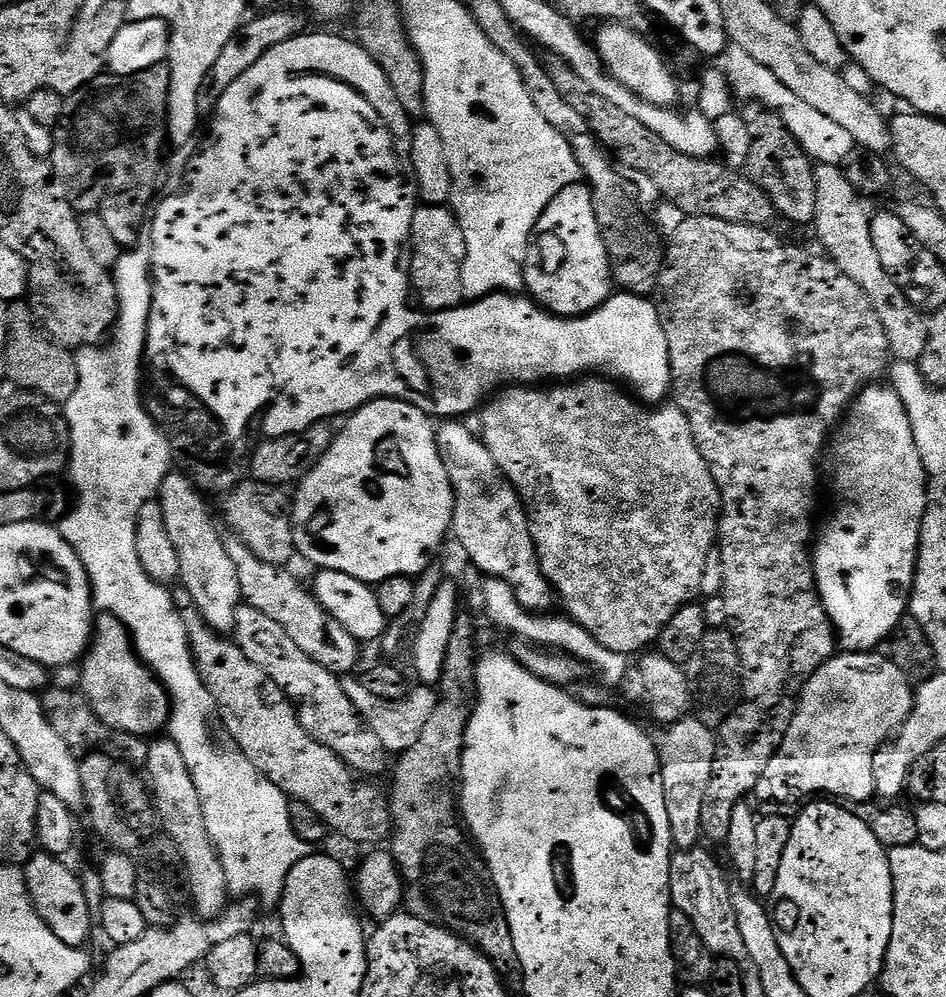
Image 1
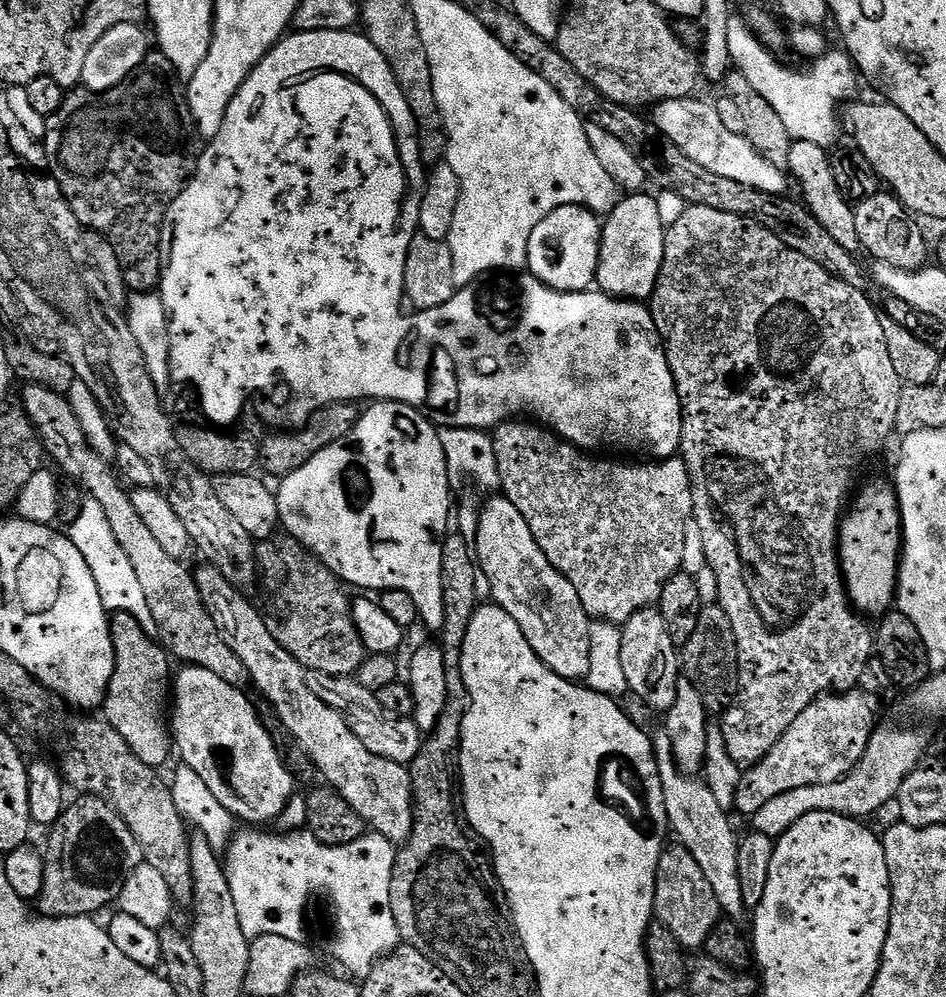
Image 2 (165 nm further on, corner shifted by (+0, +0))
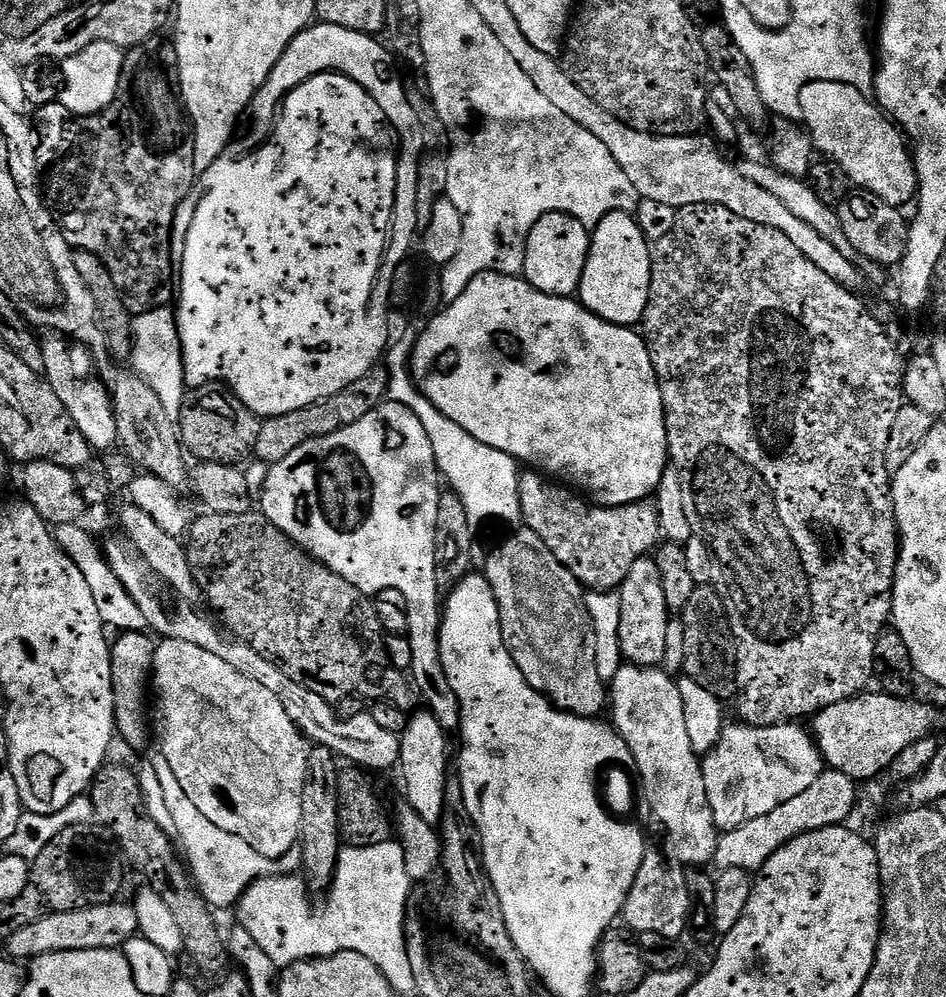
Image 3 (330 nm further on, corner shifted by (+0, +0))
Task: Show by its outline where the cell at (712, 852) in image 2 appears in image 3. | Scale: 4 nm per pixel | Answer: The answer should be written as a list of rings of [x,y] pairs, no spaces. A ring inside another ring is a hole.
[[[621,665],[618,674],[610,682],[610,712],[611,708],[614,714],[613,727],[626,746],[630,746],[630,754],[634,754],[634,762],[640,771],[640,783],[644,786],[643,799],[652,803],[657,822],[668,831],[668,840],[672,843],[671,855],[684,866],[711,865],[716,859],[720,836],[710,810],[710,798],[706,798],[701,757],[694,746],[690,746],[690,737],[686,735],[686,716],[679,683],[667,671],[657,667]]]

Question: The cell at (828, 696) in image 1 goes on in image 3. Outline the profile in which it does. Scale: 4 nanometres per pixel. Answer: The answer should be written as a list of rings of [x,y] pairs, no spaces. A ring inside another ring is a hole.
[[[796,722],[775,724],[769,728],[753,728],[751,724],[735,723],[725,727],[716,749],[707,753],[702,760],[706,798],[710,798],[710,810],[721,833],[738,830],[738,826],[746,826],[746,822],[762,818],[762,814],[770,814],[770,810],[778,810],[778,806],[790,802],[790,798],[795,798],[802,794],[802,790],[818,782],[820,775],[826,771],[824,757],[807,727]]]

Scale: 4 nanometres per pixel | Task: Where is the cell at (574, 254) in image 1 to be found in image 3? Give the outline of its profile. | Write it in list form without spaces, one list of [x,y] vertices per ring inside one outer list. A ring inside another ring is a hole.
[[[551,212],[530,230],[526,242],[523,279],[547,296],[575,297],[580,291],[582,270],[588,261],[590,230],[568,212]]]

